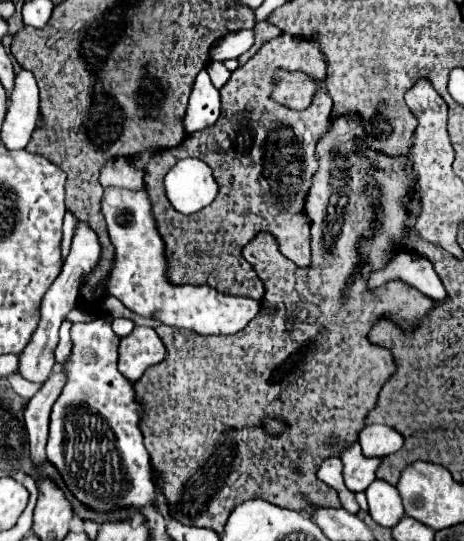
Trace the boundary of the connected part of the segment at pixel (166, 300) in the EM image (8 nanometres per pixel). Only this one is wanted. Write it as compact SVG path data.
M107 186L101 210L107 220L111 244L115 246L115 258L107 280L97 286L95 294L111 294L143 318L157 318L161 324L199 334L235 334L261 310L261 300L221 294L209 286L177 286L167 282L167 254L163 252L163 238L155 228L151 200L145 188L127 190Z

